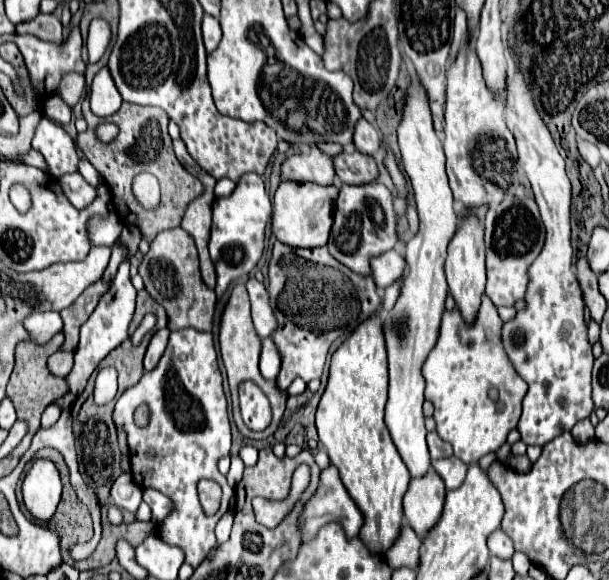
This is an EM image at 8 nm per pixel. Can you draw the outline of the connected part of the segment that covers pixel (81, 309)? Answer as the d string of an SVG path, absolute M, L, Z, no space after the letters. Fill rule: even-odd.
M113 245L113 255L111 261L103 273L103 277L97 283L91 283L91 287L87 287L83 291L83 295L79 295L79 299L61 311L63 317L63 333L65 333L65 343L61 345L61 351L75 351L77 343L79 343L79 327L89 319L89 315L93 313L93 307L99 303L99 299L103 297L103 293L109 289L111 279L117 273L119 263L123 261L123 251L119 251L117 245Z

